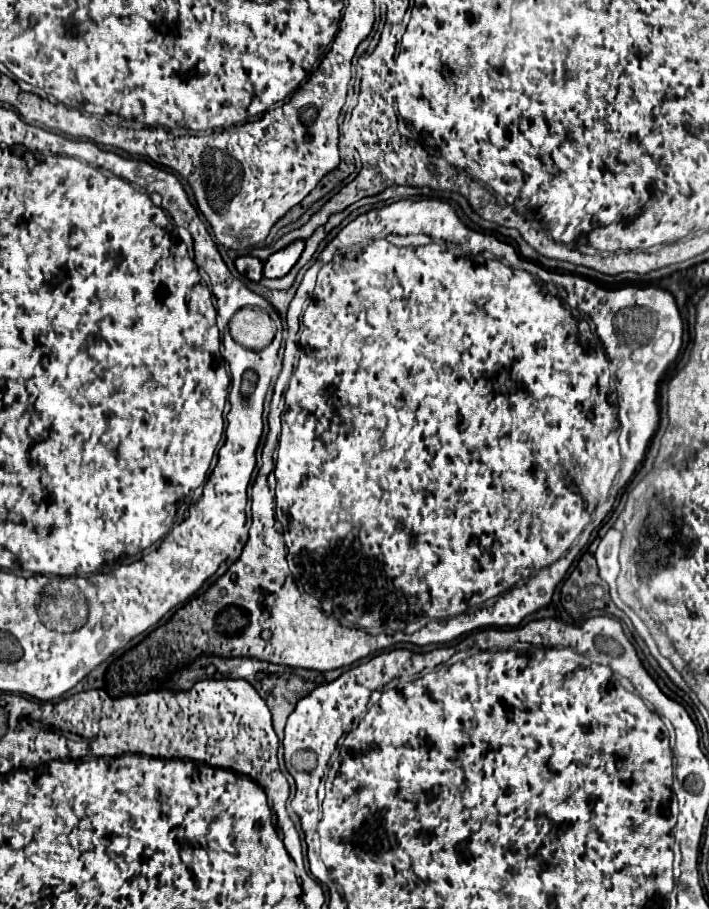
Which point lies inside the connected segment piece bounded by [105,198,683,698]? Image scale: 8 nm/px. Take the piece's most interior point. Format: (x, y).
(420, 458)

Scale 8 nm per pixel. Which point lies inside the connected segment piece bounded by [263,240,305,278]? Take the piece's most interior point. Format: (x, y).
(279, 263)

